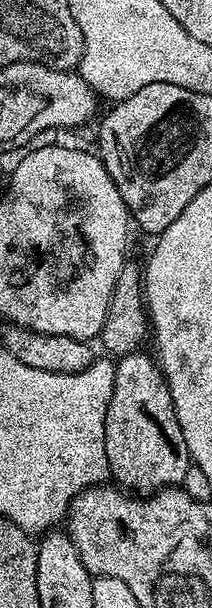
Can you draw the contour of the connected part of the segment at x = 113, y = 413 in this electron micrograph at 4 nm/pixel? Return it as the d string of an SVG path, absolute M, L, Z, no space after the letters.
M151 352L127 353L116 361L114 391L110 395L110 407L106 411L106 459L111 480L117 486L136 495L151 495L157 489L171 489L182 486L190 464L186 435L182 435L182 423L174 411L174 399L170 395L168 380L160 369L157 358Z

